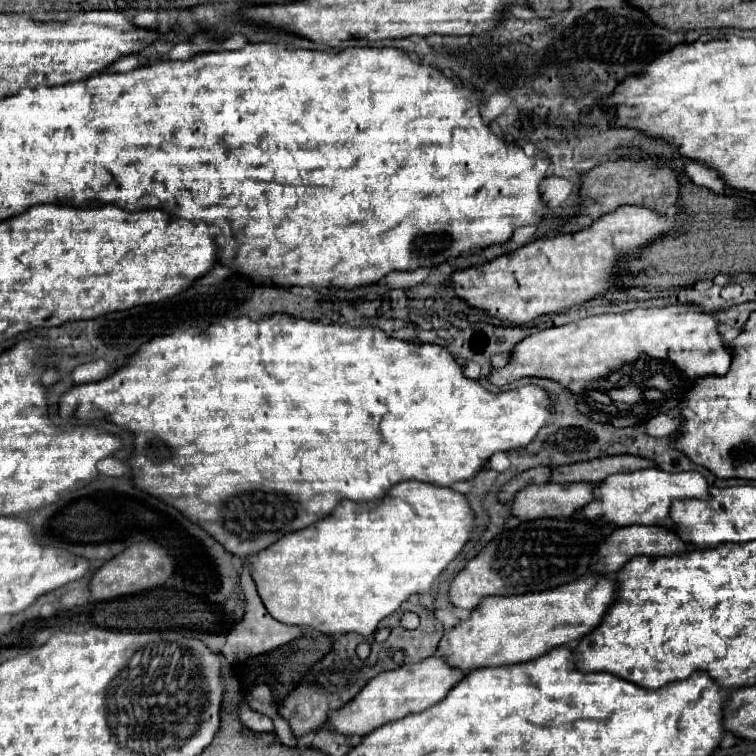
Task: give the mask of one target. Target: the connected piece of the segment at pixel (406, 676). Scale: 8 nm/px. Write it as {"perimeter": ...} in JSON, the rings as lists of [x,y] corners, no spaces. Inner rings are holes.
{"perimeter":[[[431,656],[421,662],[401,666],[397,670],[377,674],[351,702],[347,702],[347,706],[331,712],[331,718],[327,718],[327,728],[343,736],[365,736],[387,722],[427,710],[435,702],[443,700],[451,686],[455,686],[455,682],[459,682],[463,676],[465,672],[451,668],[439,656]]]}

